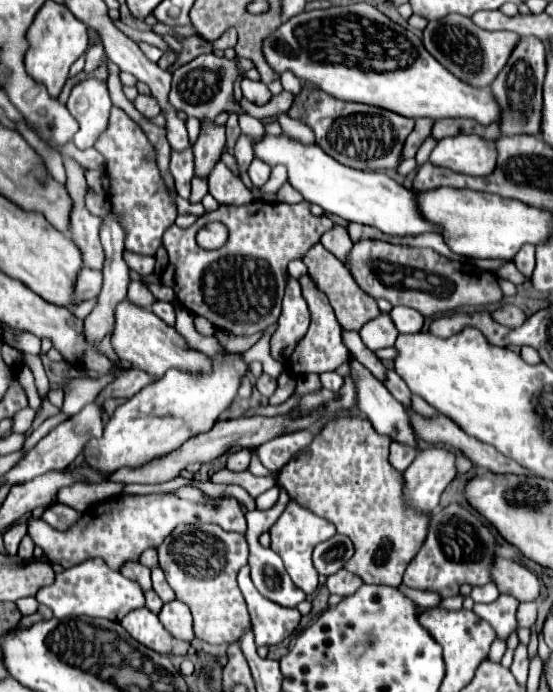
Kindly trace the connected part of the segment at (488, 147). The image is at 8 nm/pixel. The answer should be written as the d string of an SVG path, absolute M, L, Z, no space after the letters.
M456 135L438 141L430 155L430 163L450 167L464 175L486 177L496 167L496 143L478 135Z

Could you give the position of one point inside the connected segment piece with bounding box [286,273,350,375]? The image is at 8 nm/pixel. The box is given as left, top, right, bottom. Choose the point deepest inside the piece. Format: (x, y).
(322, 350)

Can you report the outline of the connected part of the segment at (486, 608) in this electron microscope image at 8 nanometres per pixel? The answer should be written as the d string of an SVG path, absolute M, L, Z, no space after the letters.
M500 595L496 601L488 605L482 603L474 605L474 613L486 619L488 623L492 623L498 637L502 639L506 639L516 629L516 609L518 609L518 601L510 595Z

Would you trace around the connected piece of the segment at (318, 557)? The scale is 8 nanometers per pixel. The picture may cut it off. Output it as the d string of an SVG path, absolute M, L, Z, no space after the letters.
M336 533L328 541L322 541L320 545L314 547L314 567L320 575L328 577L344 567L344 563L354 555L354 545L346 535Z

